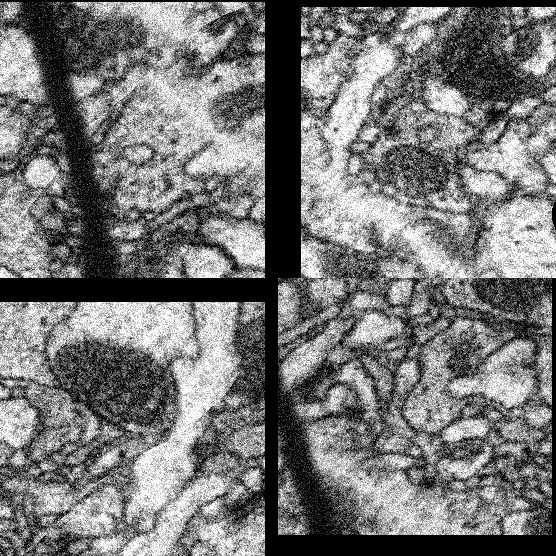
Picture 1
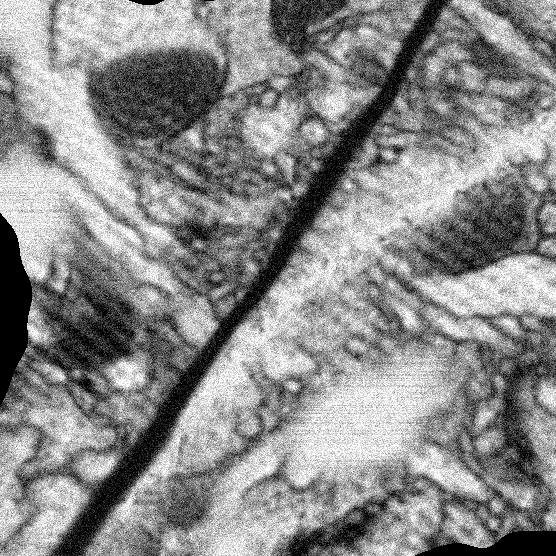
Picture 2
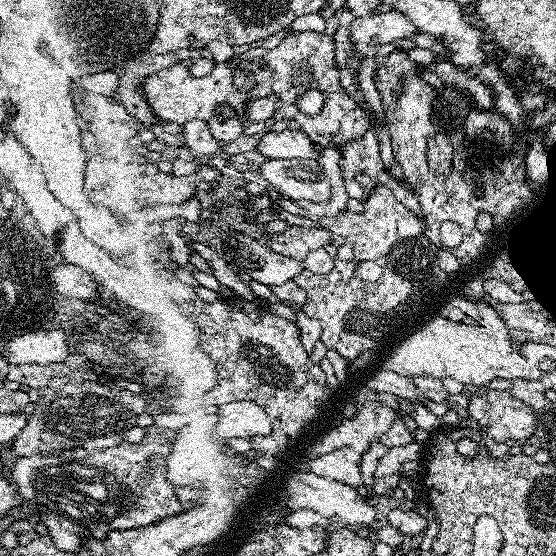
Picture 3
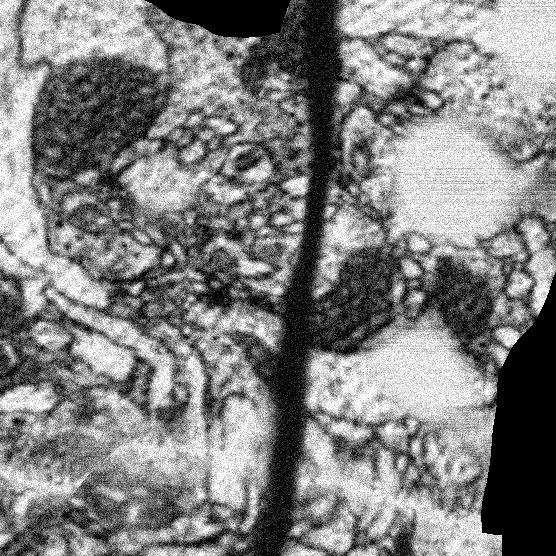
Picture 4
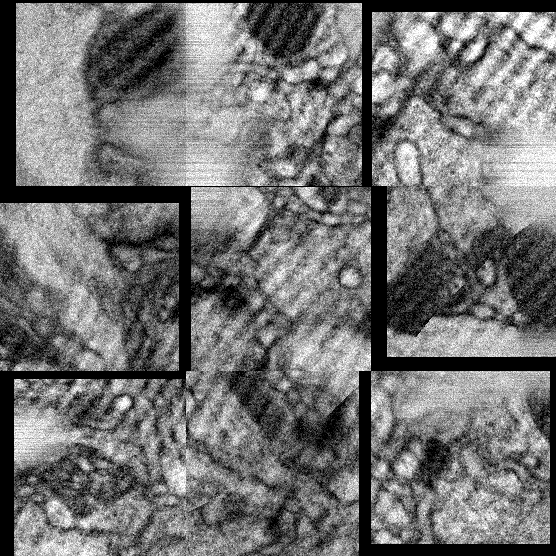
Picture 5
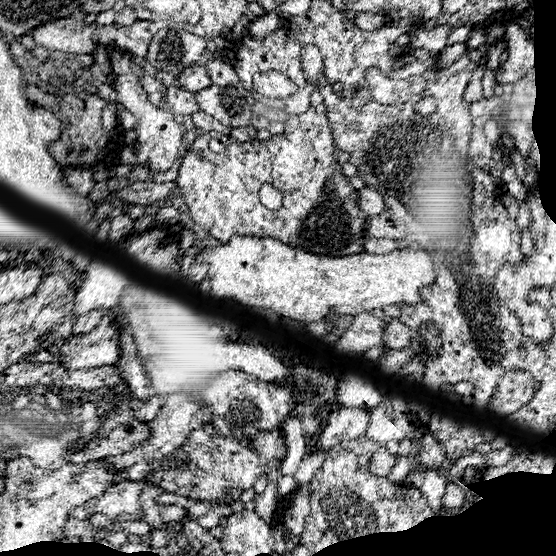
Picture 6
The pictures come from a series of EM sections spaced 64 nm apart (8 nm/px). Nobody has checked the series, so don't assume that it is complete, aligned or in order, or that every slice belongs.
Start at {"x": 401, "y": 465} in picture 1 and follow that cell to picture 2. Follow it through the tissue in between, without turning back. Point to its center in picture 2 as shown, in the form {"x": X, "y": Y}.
{"x": 408, "y": 139}

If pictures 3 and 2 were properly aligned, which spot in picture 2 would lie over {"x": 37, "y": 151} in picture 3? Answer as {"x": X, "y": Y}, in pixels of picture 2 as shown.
{"x": 87, "y": 173}

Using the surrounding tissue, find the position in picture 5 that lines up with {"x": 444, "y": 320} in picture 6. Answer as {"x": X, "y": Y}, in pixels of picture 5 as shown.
{"x": 505, "y": 393}

